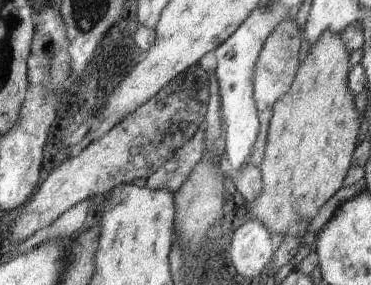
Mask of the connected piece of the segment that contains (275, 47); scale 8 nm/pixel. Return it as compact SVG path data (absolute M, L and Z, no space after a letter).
M286 19L272 29L266 37L262 48L258 53L253 66L253 101L256 107L259 129L253 149L250 153L249 162L256 167L260 164L263 157L263 150L266 144L267 128L271 115L271 106L282 96L293 81L298 65L298 47L300 46L302 34L296 23L292 19Z

